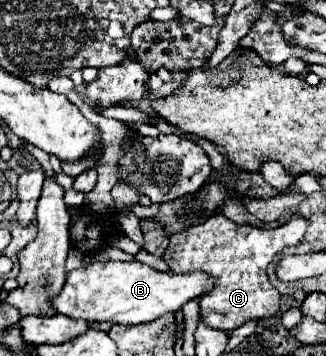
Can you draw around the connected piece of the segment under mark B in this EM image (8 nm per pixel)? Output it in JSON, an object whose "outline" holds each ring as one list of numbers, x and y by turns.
{"outline":[[91,262,85,268,71,270,67,282,53,306,59,314,69,318,81,318,87,322,111,322,111,324,143,324,153,322,165,314,175,314,185,302,201,298,211,290,213,278,203,272,167,274,141,262]]}

